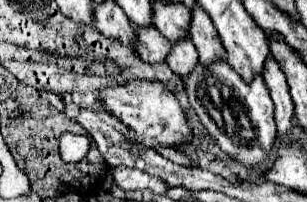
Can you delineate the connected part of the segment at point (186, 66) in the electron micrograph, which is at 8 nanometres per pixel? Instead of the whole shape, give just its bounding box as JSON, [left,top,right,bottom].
[167,39,197,79]

